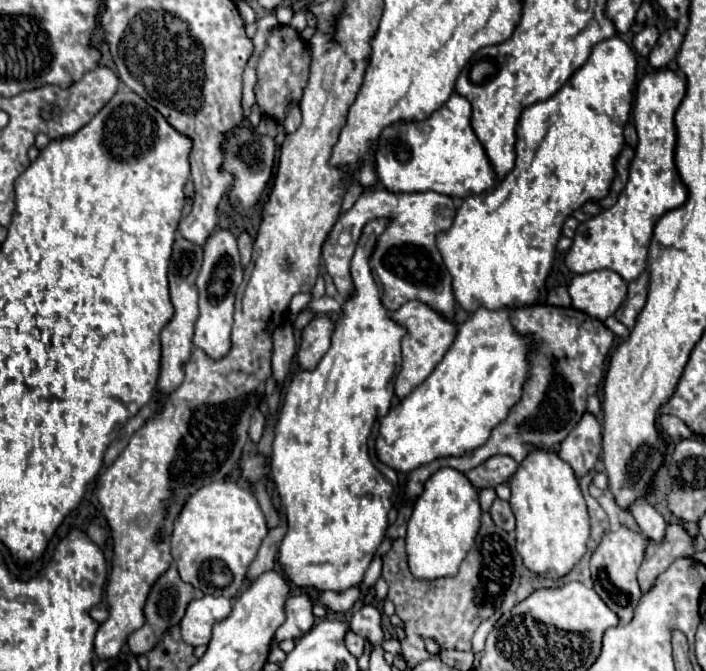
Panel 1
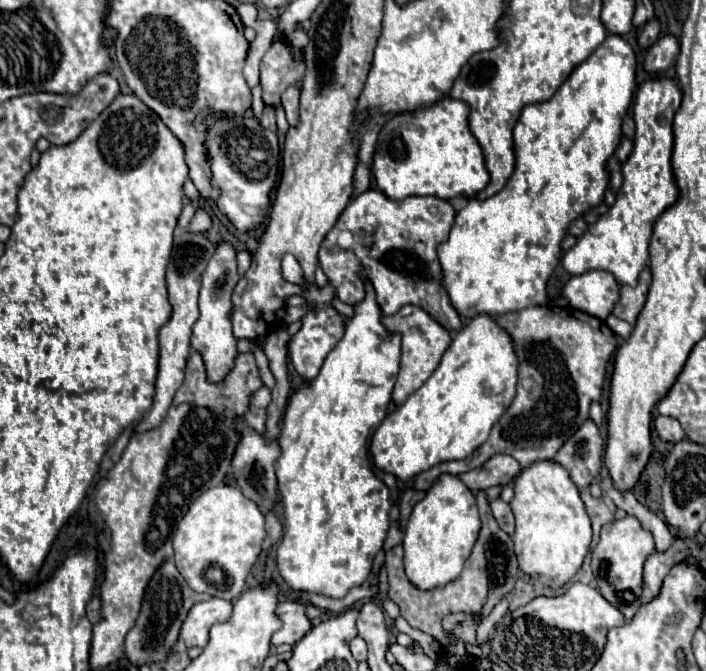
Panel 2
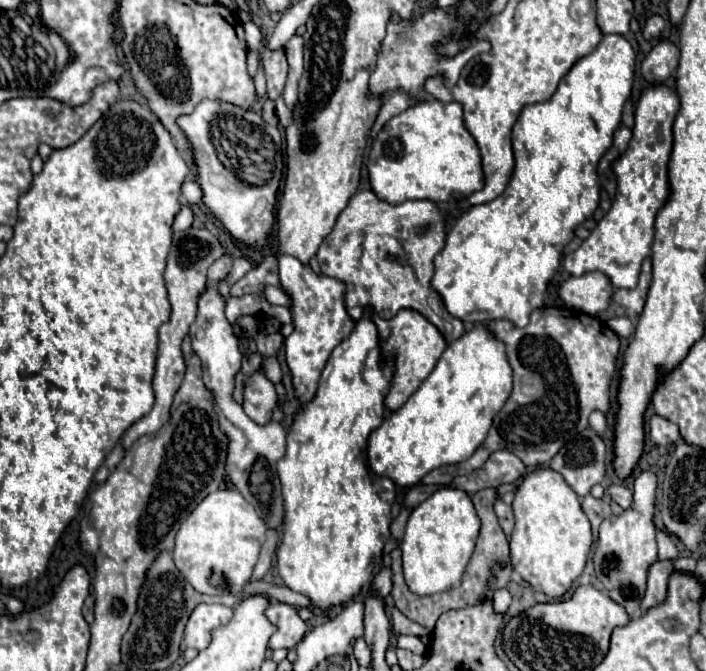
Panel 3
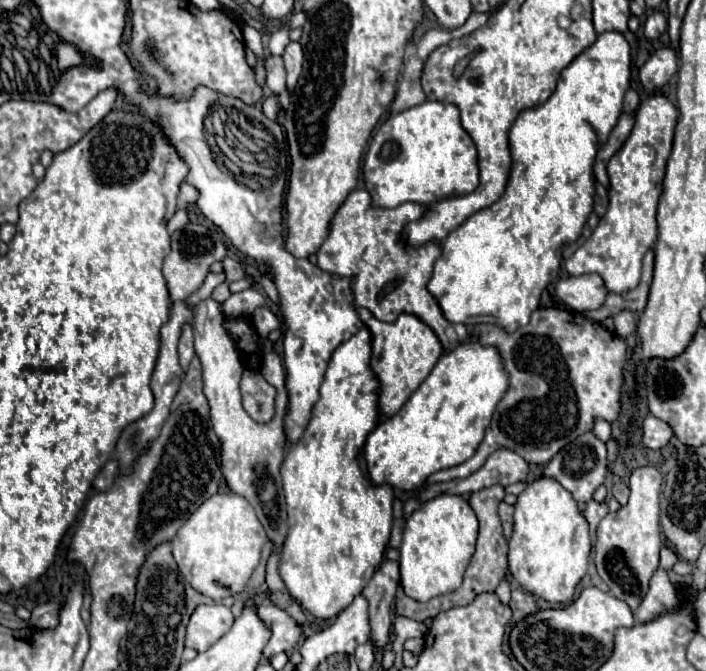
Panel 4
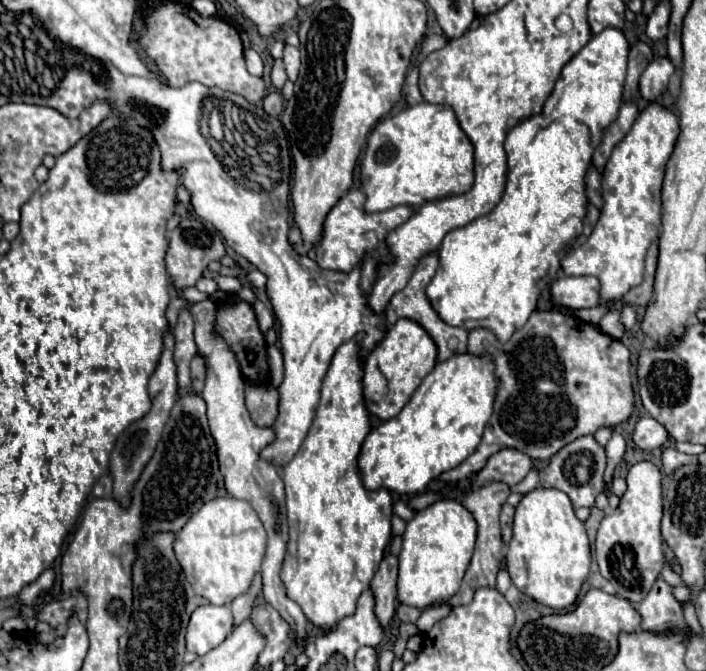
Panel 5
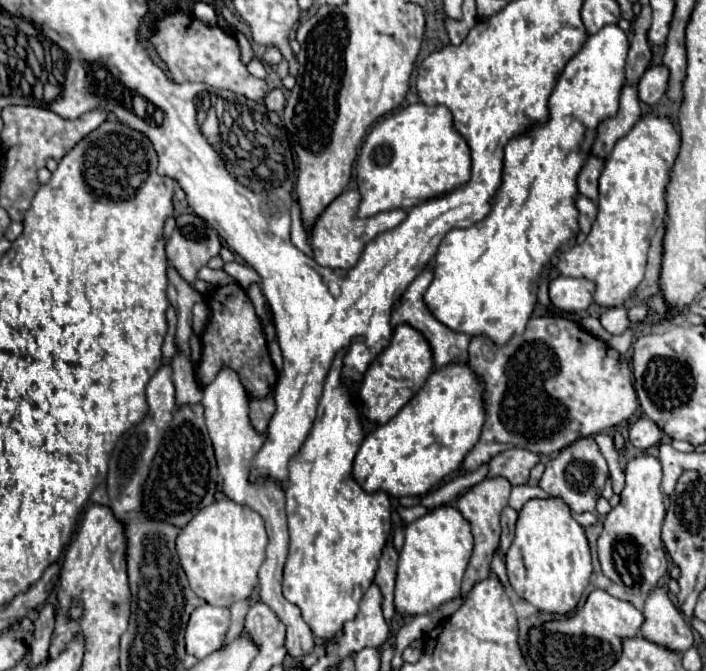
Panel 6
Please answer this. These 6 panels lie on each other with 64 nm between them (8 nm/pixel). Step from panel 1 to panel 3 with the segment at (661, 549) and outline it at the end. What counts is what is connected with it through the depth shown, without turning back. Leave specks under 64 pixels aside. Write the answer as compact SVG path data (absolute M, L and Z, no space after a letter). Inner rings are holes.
M664 560L664 562L654 562L648 572L648 588L646 596L642 598L642 612L648 612L648 608L654 608L656 604L662 604L668 594L668 576L674 572L674 562Z

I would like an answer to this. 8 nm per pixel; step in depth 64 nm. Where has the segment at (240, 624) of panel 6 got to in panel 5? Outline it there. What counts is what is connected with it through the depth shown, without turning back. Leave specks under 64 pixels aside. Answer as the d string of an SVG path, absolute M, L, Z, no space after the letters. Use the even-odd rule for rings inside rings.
M256 574L250 590L248 590L244 596L236 598L236 600L230 604L230 610L232 610L232 616L234 616L234 626L242 624L242 622L250 616L250 610L252 610L252 606L254 606L254 598L256 598L256 594L258 594L260 590L262 590L262 576Z

